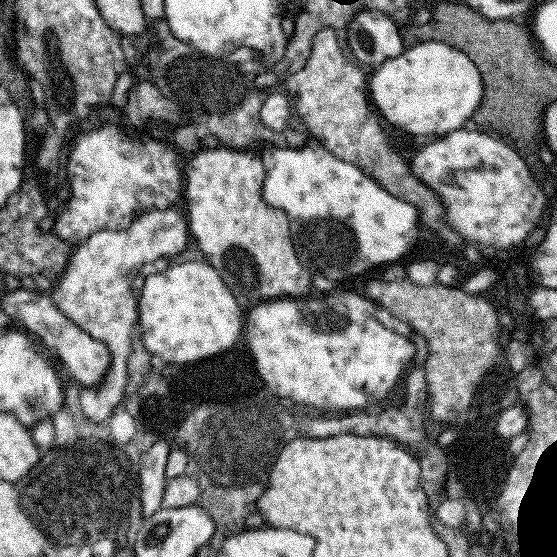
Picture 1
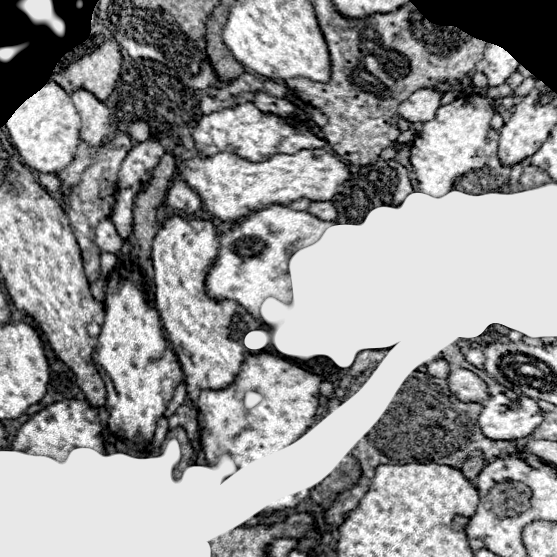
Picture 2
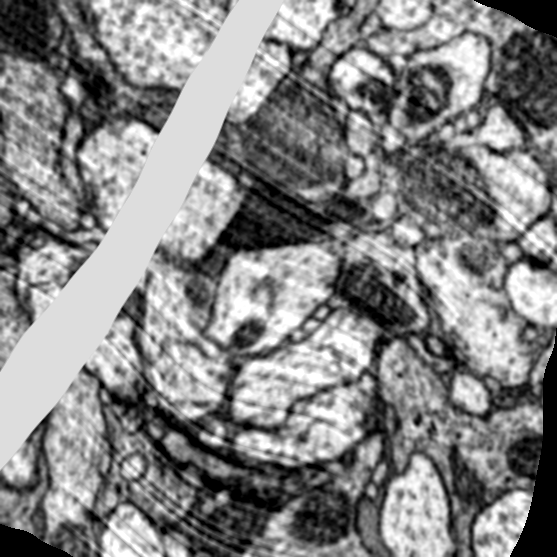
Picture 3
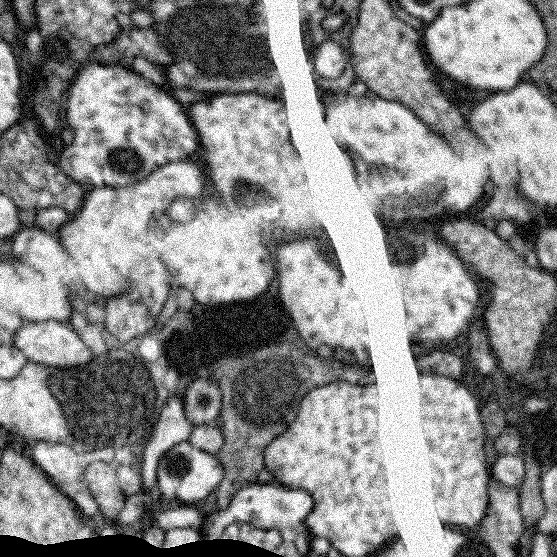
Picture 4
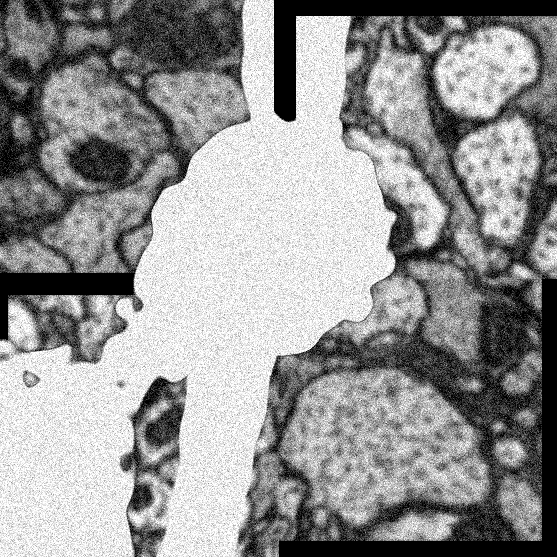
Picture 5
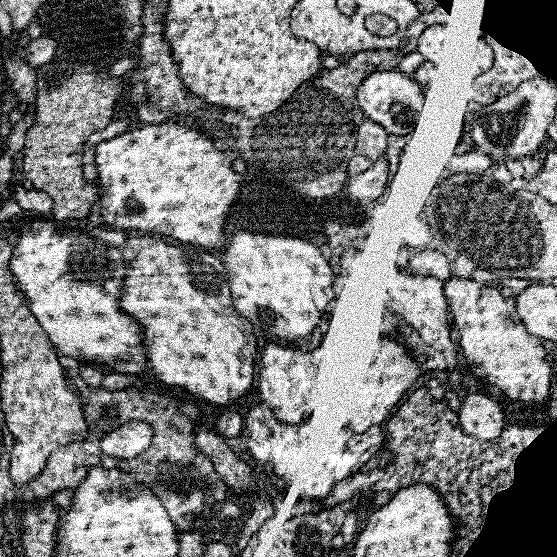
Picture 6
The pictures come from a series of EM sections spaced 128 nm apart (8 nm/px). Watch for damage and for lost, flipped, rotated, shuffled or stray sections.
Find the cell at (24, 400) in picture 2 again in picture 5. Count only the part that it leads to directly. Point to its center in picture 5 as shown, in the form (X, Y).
(480, 74)

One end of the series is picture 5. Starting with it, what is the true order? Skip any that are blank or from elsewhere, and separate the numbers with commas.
5, 4, 1, 6, 3, 2

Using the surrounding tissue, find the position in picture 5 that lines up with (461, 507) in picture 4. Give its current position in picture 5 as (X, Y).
(459, 493)

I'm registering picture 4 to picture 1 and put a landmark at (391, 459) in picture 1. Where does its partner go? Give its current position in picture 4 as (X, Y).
(457, 408)

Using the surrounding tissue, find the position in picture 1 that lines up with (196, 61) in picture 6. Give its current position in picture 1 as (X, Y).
(387, 463)

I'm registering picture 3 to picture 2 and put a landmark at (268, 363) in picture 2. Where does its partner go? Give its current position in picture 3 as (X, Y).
(204, 234)

